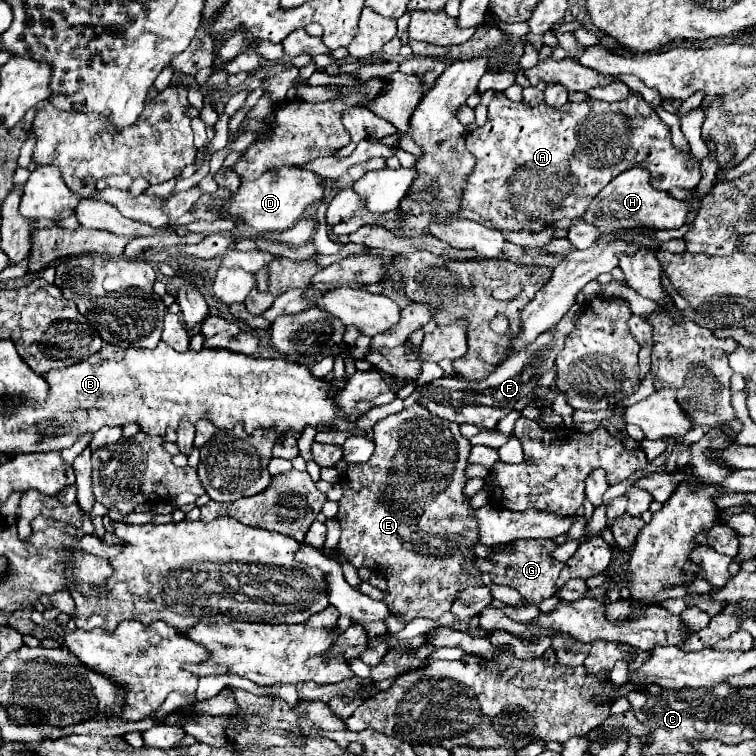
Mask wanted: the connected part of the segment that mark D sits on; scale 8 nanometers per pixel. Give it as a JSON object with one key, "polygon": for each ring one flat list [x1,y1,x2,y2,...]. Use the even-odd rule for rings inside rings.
{"polygon":[[274,167,268,169,260,179,252,183,242,183,238,191,232,195,228,189,218,189,214,195,202,195,202,199,196,203,196,209,192,211,196,221,218,221,222,217,234,219,244,217,246,223,264,233,264,231,286,231,290,229,298,217,314,203,324,199,324,179,308,169,300,167]]}

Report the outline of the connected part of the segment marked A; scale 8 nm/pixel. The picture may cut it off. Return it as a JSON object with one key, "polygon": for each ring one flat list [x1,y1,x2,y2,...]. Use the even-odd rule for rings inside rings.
{"polygon":[[496,93,488,105,488,113,490,117,486,125,472,129,466,135,466,147,476,157,476,165,462,191,460,207,476,211,484,221,490,221,500,229,542,231,550,221,564,217,576,219,612,177,630,167,648,169,652,187,662,191,670,191,672,187,694,189,702,177,700,159,690,151,682,153,672,145,670,127,650,105,646,105,640,93,630,93,628,99,614,103,588,97,582,103,564,103,560,109,546,103,524,107,524,103,514,103,506,95]]}

